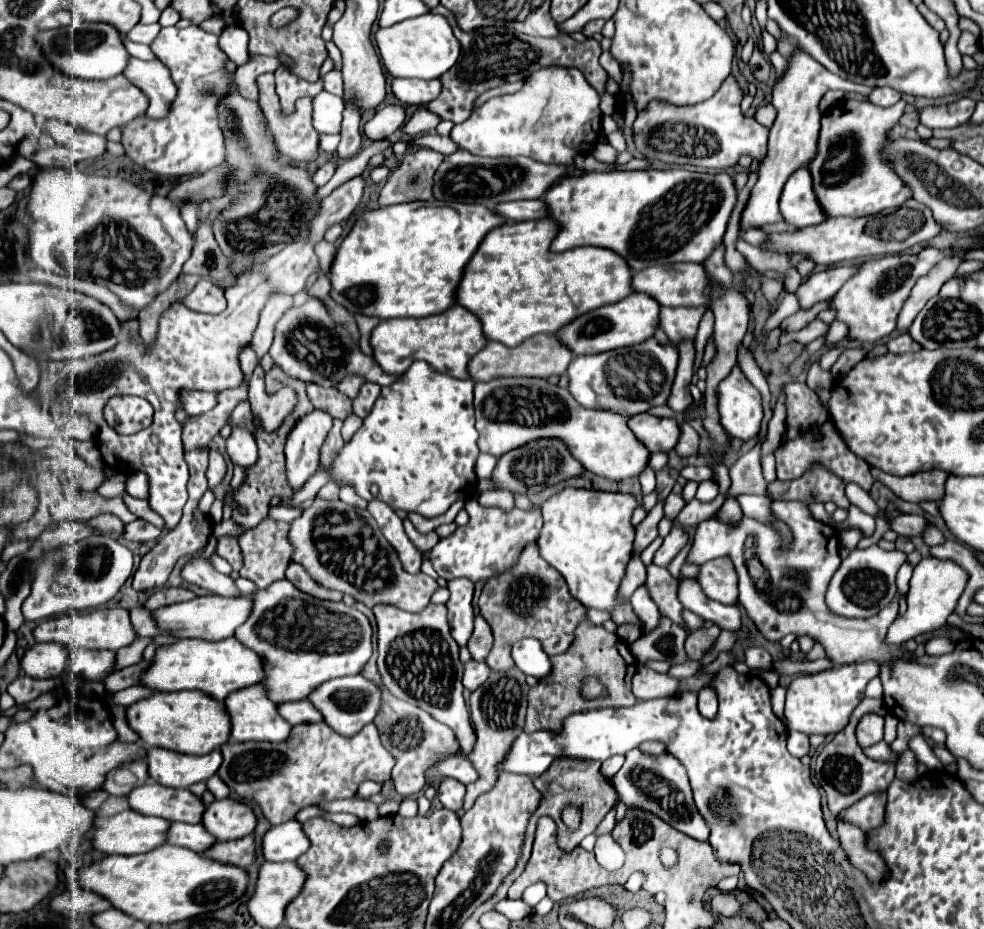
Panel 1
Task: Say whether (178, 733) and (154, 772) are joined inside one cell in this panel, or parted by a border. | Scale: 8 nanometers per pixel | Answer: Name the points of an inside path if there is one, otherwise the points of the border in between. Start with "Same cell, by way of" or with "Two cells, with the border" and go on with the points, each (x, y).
Two cells, with the border (147, 748), (159, 747), (190, 755), (205, 755), (213, 750), (220, 749)

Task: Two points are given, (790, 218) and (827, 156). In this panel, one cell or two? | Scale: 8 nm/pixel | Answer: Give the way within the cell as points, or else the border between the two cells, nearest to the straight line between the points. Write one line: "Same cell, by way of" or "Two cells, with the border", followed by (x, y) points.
Two cells, with the border (807, 166), (812, 176), (813, 192), (816, 192), (817, 200), (820, 201), (821, 208), (824, 209), (824, 213), (828, 217)

